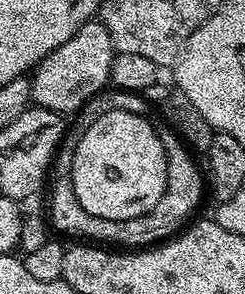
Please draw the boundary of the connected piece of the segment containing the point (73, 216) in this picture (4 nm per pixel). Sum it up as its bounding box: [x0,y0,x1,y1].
[47,90,207,246]

